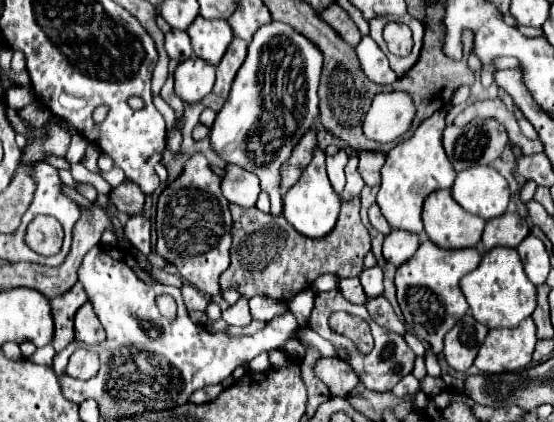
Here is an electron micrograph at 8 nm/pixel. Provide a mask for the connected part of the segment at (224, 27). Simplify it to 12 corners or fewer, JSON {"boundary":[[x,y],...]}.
{"boundary":[[196,17],[188,27],[194,55],[218,65],[232,41],[224,19]]}

